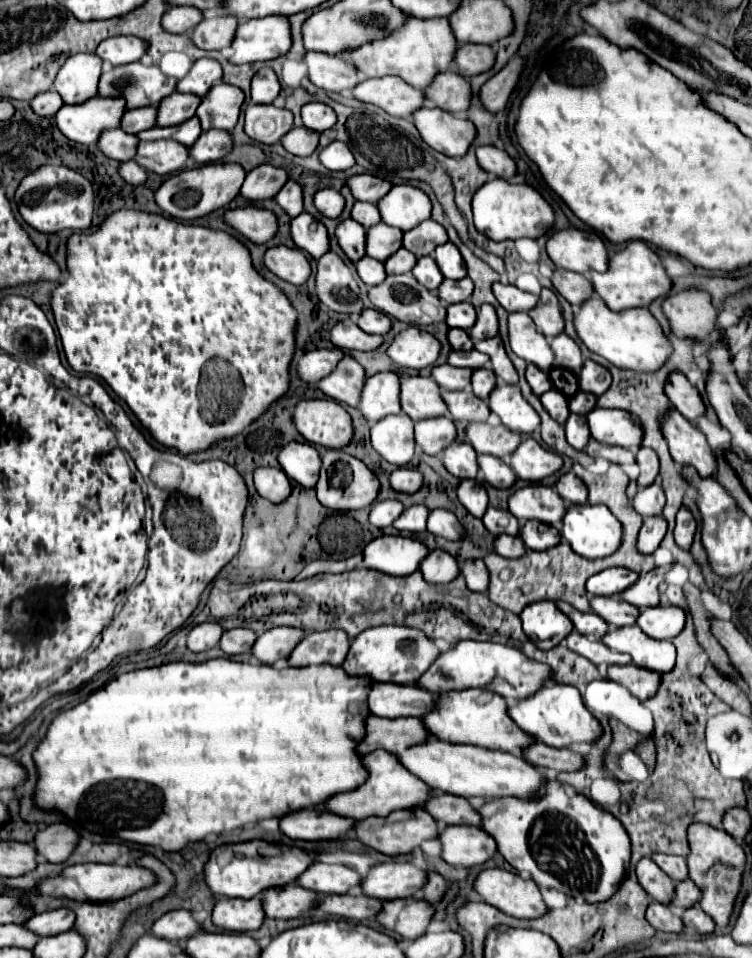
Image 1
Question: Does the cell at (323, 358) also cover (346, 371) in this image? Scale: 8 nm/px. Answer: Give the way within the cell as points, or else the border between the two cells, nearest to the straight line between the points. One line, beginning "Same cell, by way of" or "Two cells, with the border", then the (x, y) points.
Two cells, with the border (317, 385), (318, 381), (330, 375), (340, 364), (340, 361), (343, 361), (348, 355)

